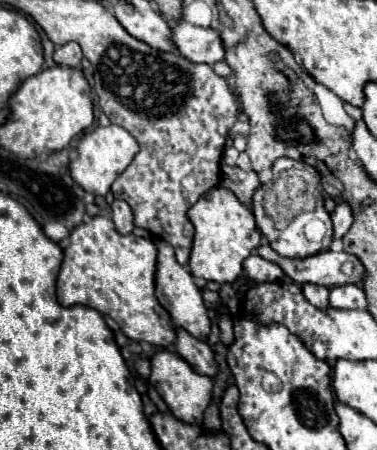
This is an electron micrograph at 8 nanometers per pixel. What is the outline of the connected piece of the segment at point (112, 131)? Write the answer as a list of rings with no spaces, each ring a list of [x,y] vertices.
[[[110,124],[106,128],[98,126],[98,128],[86,132],[80,138],[78,152],[80,152],[78,160],[70,162],[70,174],[72,174],[74,182],[80,184],[86,192],[92,192],[96,196],[106,196],[110,192],[112,182],[130,166],[130,162],[138,154],[138,142],[128,130],[124,130],[116,124]]]

